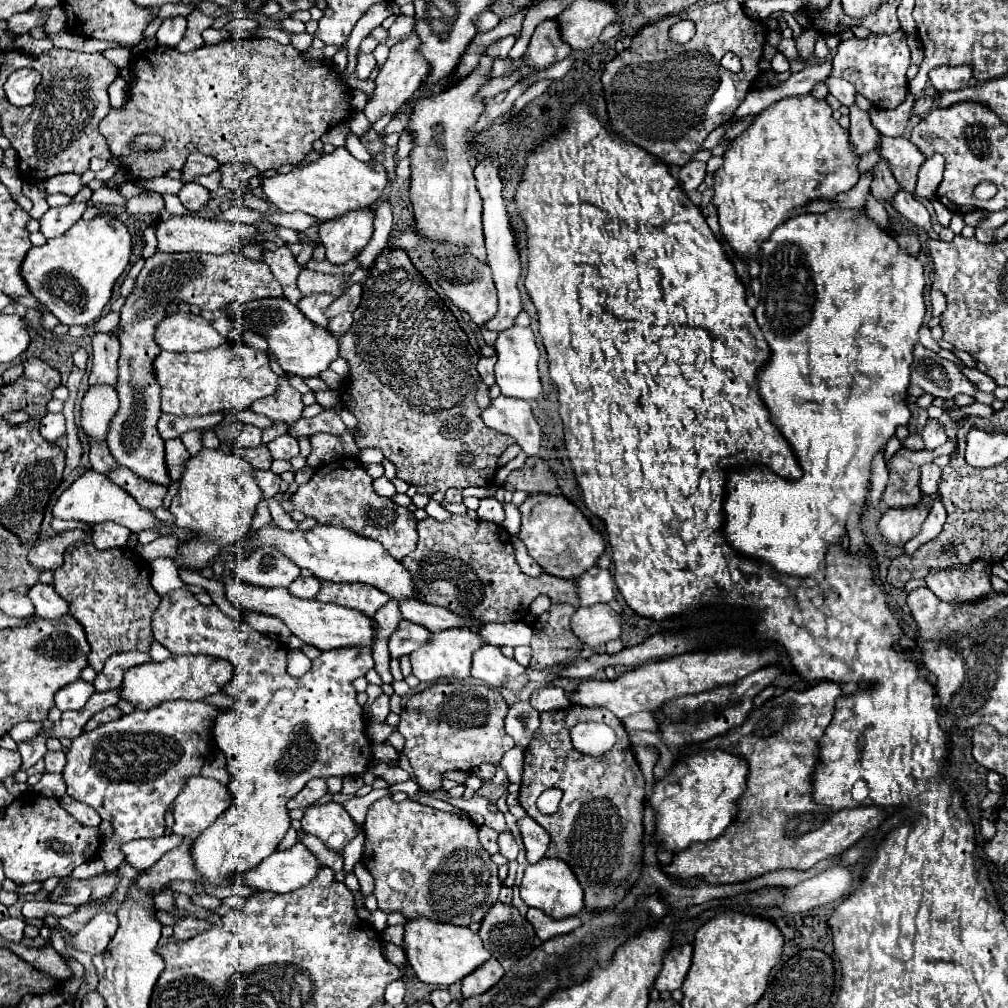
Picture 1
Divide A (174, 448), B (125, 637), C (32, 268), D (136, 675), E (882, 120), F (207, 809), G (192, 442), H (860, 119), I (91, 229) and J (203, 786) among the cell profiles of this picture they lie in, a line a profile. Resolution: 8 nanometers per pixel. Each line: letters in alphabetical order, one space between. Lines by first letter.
A
B
C I
D
E
F J
G
H

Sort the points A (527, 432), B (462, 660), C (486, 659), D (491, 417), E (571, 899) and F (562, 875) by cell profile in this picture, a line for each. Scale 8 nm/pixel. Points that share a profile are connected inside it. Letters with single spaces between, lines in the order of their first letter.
A D
B
C
E F

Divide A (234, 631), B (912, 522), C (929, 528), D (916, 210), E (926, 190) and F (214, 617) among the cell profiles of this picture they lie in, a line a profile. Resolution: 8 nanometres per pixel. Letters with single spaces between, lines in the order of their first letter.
A F
B
C
D
E

